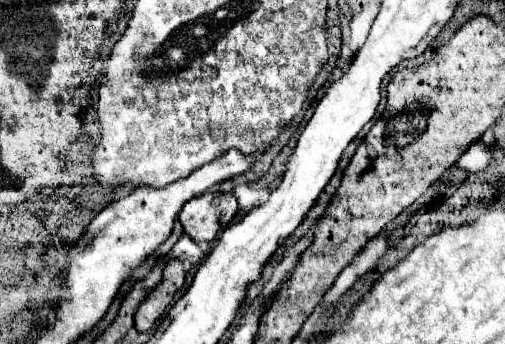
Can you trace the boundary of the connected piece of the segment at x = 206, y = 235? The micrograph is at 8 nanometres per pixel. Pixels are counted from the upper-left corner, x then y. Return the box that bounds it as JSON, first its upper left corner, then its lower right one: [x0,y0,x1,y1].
[178,191,238,243]

